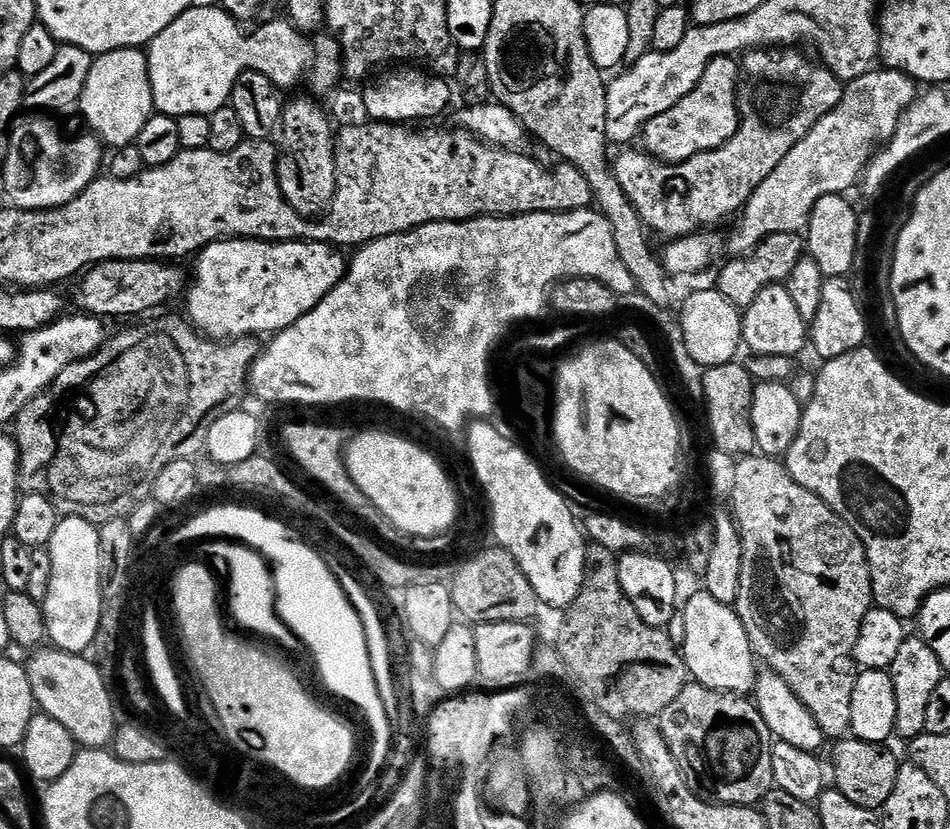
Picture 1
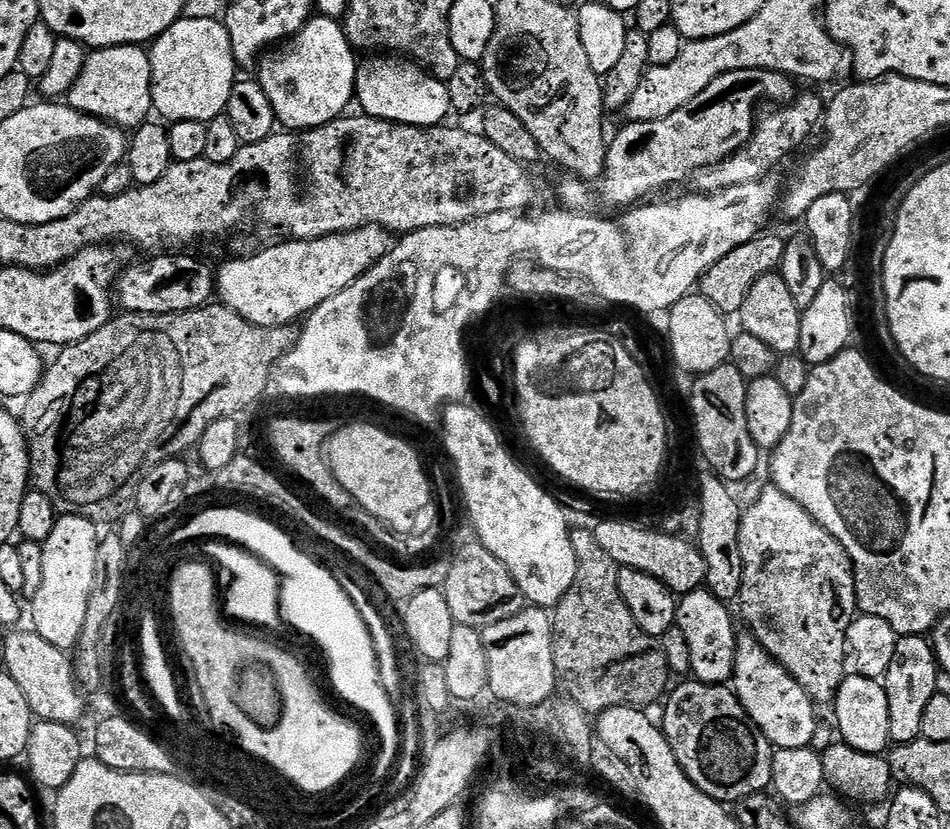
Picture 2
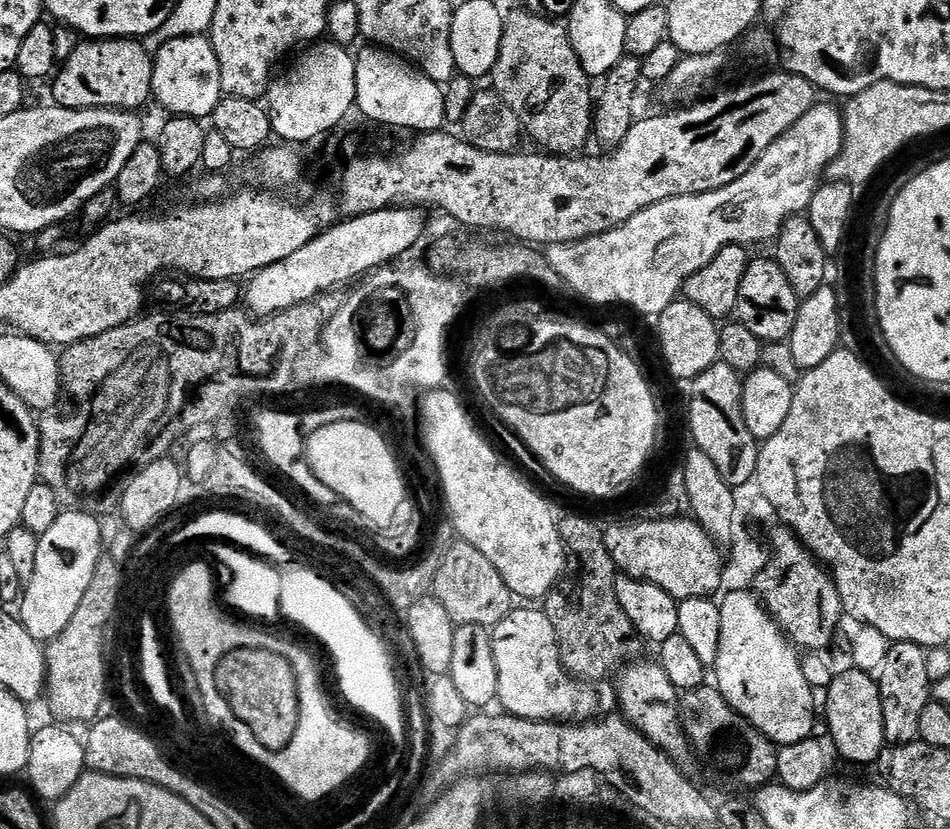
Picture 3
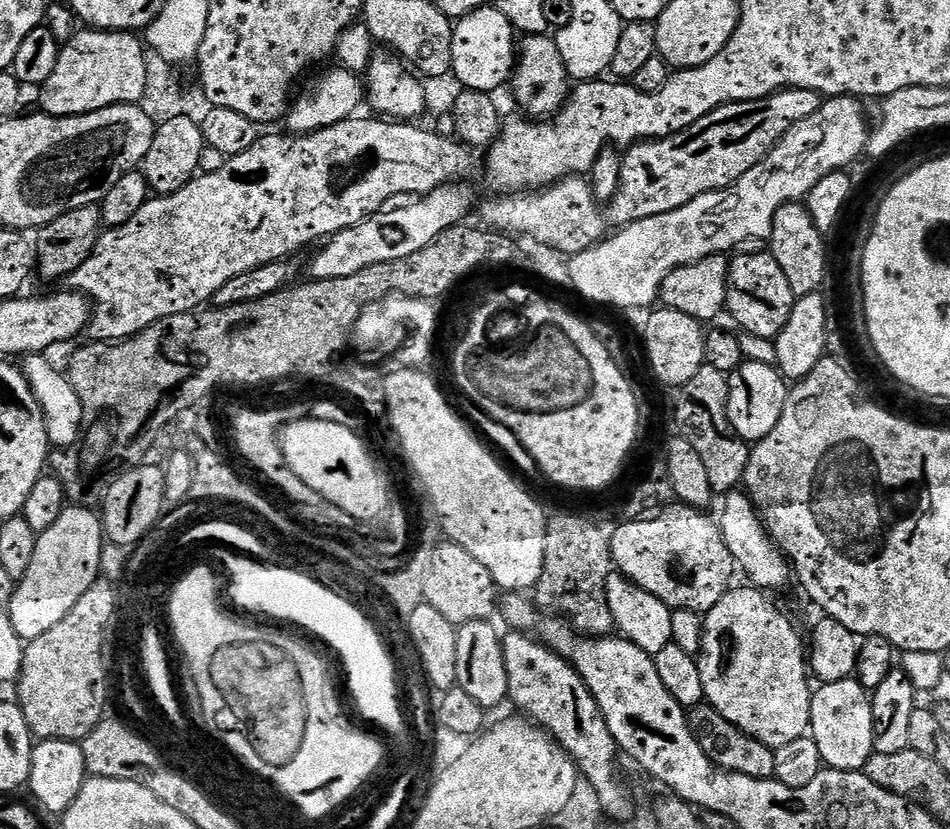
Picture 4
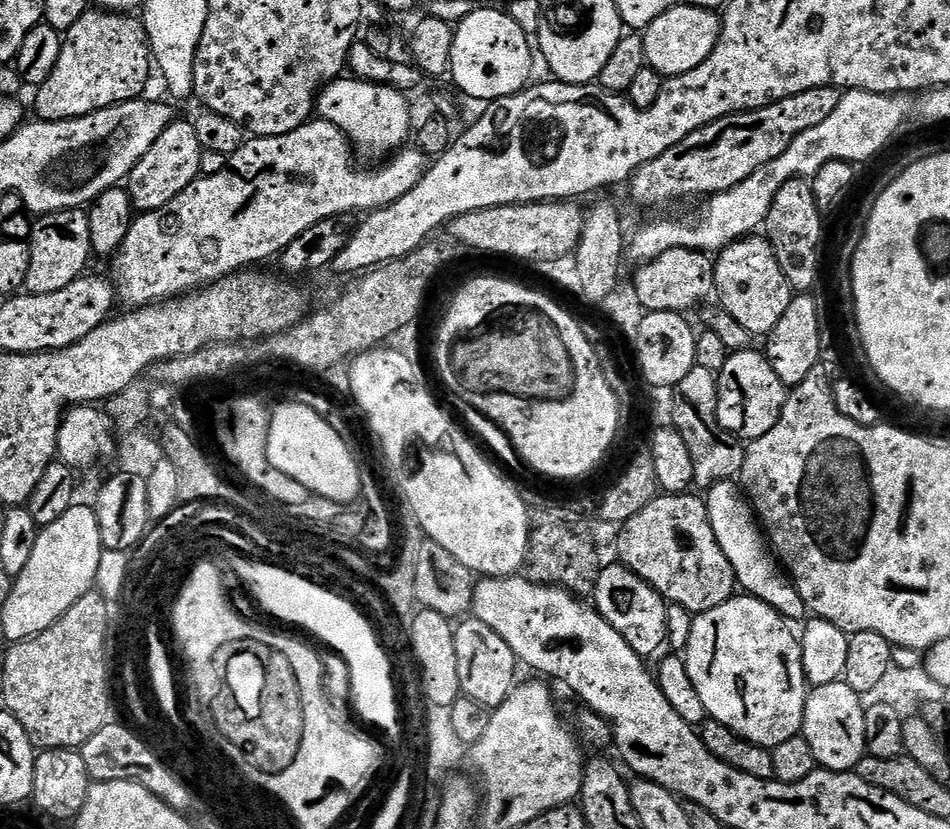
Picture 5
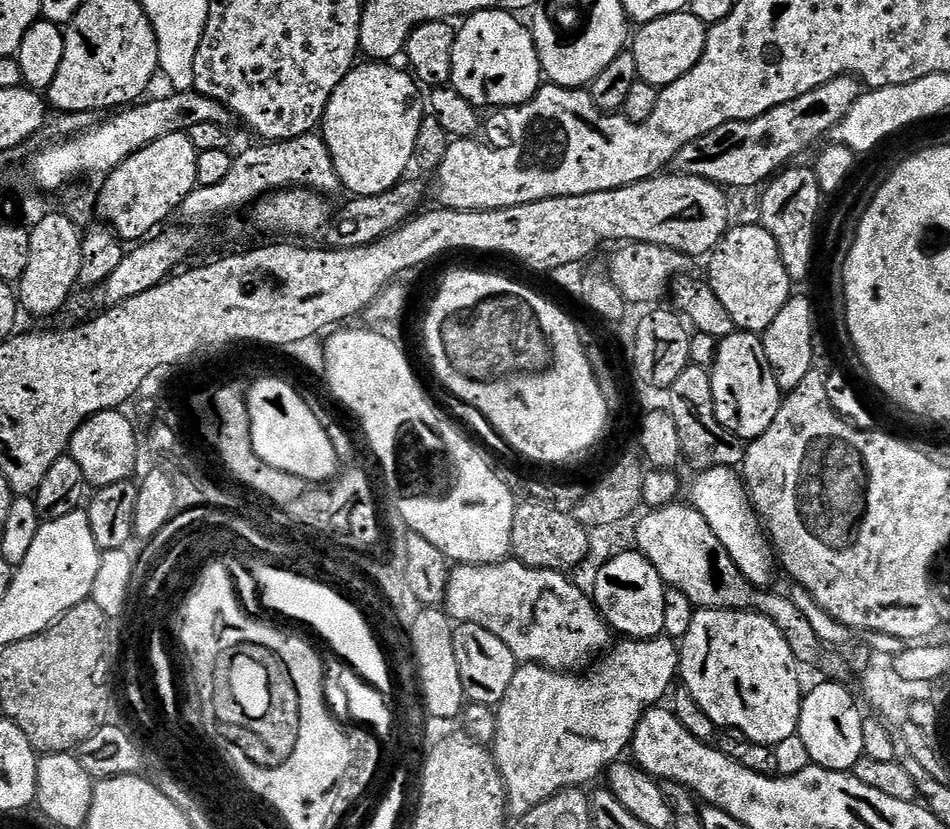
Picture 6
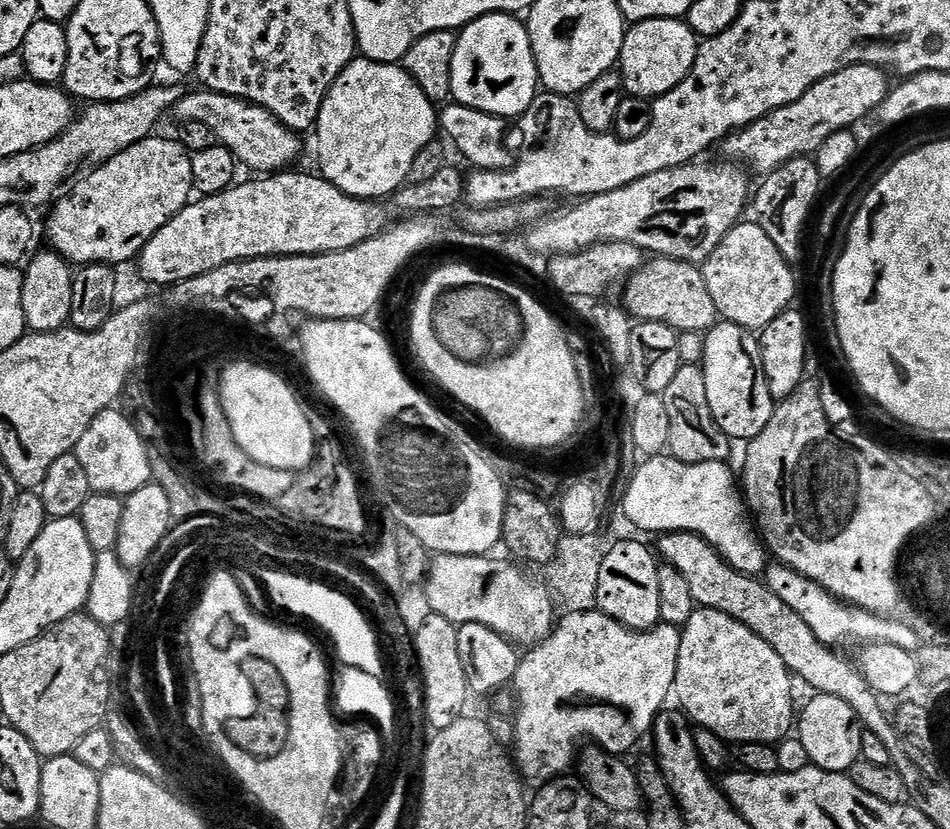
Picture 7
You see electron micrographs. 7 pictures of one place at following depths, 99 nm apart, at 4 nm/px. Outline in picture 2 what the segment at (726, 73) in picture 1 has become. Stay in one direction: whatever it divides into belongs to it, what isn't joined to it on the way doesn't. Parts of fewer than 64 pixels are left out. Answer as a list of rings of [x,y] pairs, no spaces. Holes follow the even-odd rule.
[[[734,70],[730,74],[722,74],[718,78],[714,78],[710,82],[710,86],[706,86],[706,90],[702,90],[702,94],[698,94],[698,98],[694,98],[694,102],[686,102],[686,106],[682,106],[682,110],[674,110],[674,114],[670,114],[666,118],[658,118],[650,122],[628,122],[625,123],[625,128],[617,134],[616,137],[611,137],[608,144],[608,153],[604,159],[604,174],[598,181],[600,192],[604,195],[604,200],[608,204],[613,204],[616,208],[624,208],[623,210],[631,209],[633,206],[639,205],[641,202],[647,201],[651,192],[656,192],[659,188],[668,188],[671,184],[680,184],[687,181],[689,178],[695,176],[698,170],[714,166],[718,162],[722,162],[726,158],[730,158],[735,154],[738,149],[743,148],[748,143],[749,138],[752,136],[752,131],[756,128],[756,117],[758,109],[761,107],[760,100],[772,100],[773,105],[783,106],[791,104],[798,95],[797,85],[794,83],[793,77],[783,76],[781,72],[763,72],[763,70]]]

